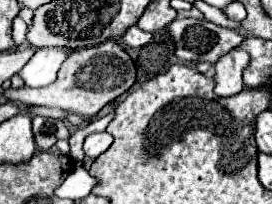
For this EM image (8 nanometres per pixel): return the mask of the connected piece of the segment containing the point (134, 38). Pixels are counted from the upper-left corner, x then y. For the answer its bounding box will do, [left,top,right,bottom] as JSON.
[121,25,151,47]

